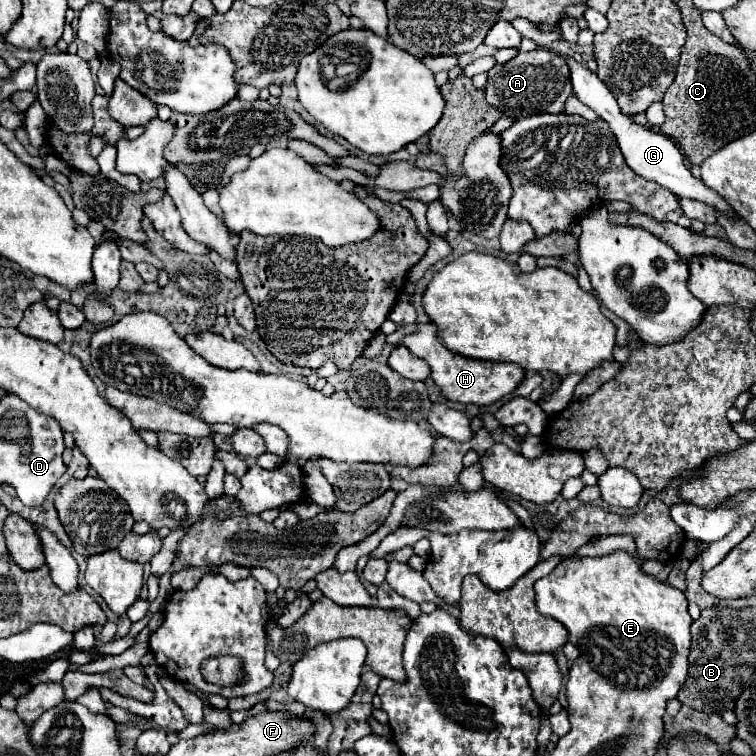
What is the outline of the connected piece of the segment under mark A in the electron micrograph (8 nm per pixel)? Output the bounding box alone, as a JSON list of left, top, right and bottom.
[485,47,571,119]

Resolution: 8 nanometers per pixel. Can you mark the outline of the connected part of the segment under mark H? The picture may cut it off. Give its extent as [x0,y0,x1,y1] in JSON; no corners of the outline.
[403,323,525,405]

